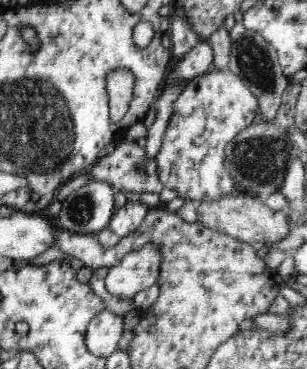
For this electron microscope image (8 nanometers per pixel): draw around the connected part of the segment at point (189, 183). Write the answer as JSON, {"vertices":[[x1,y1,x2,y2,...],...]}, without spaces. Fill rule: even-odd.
{"vertices":[[229,68,216,69,210,74,204,73,190,81,174,102,174,112,170,116,159,154,155,157,156,169,164,188,176,190,181,198,190,198,196,203,206,200,218,200,228,194,250,193,241,188,225,166,225,147,254,122,259,108,258,100,245,86,237,74]]}

